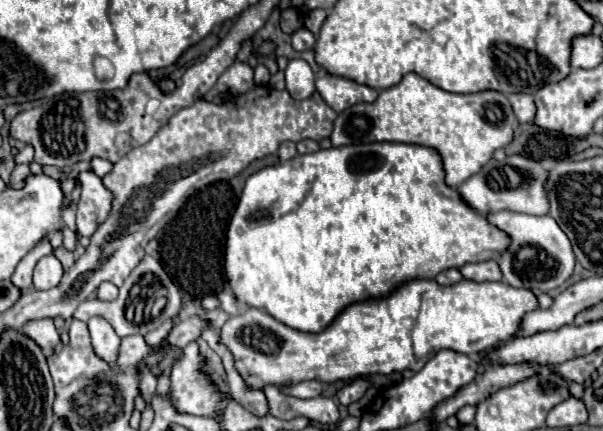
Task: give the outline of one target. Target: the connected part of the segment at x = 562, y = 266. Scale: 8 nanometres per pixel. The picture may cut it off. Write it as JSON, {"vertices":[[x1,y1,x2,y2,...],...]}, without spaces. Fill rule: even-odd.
{"vertices":[[496,212,486,216,494,226,504,230,512,238,508,252,504,252,500,260,500,270,504,274,506,284,514,288,548,292,552,288,562,286,572,276,576,256,572,252,568,236,556,224,556,220,552,220,552,216,530,216,520,212]]}

